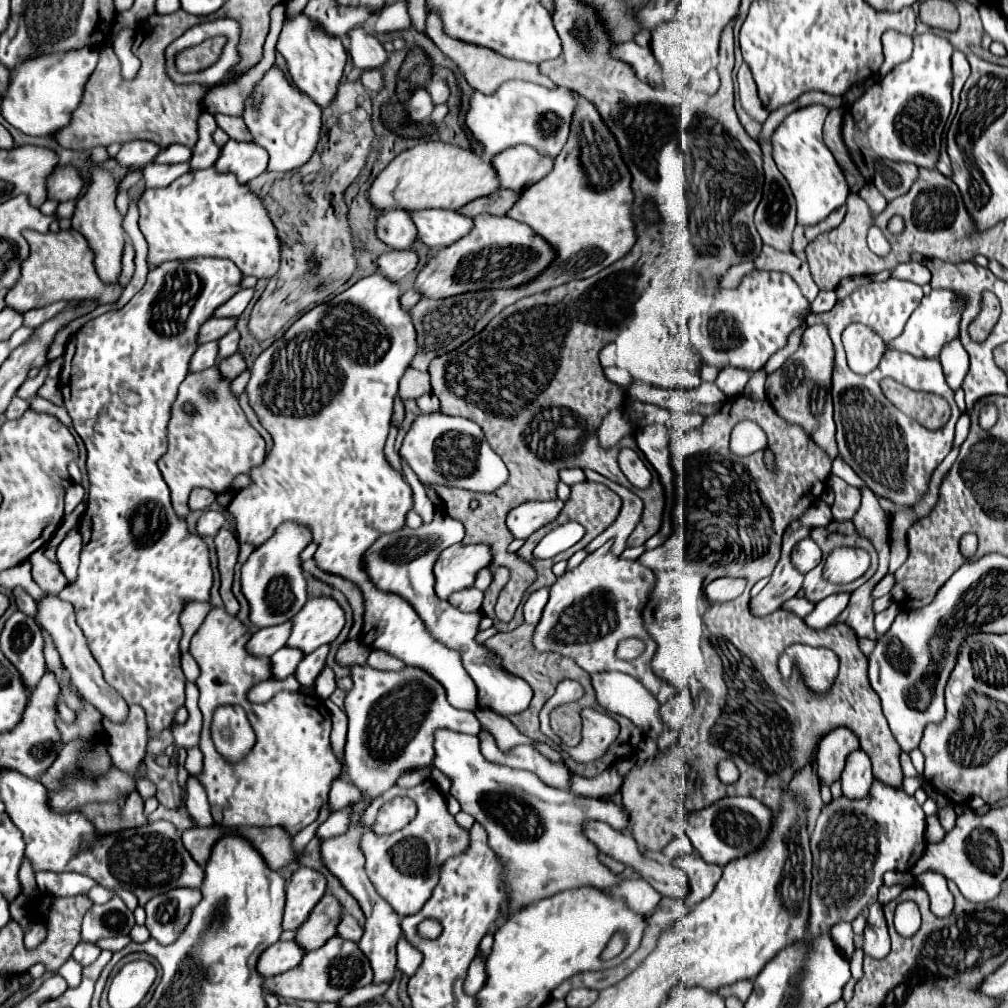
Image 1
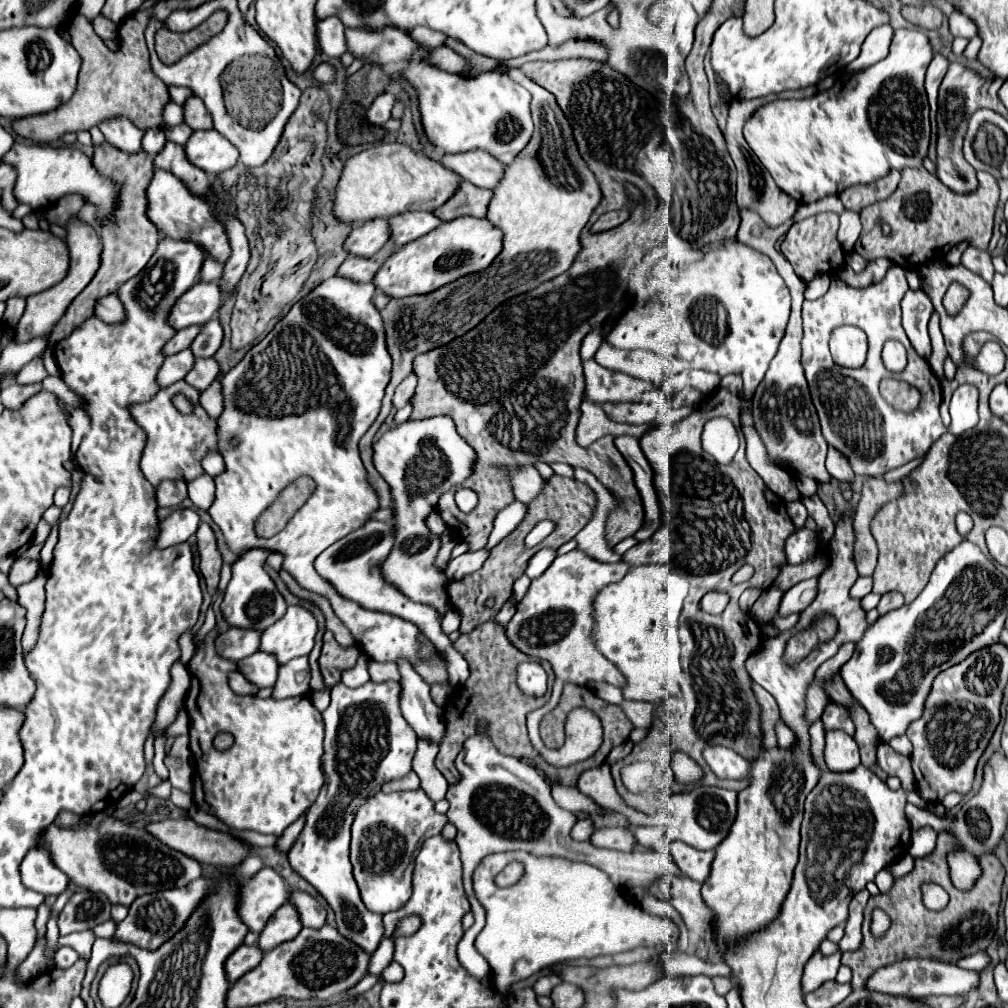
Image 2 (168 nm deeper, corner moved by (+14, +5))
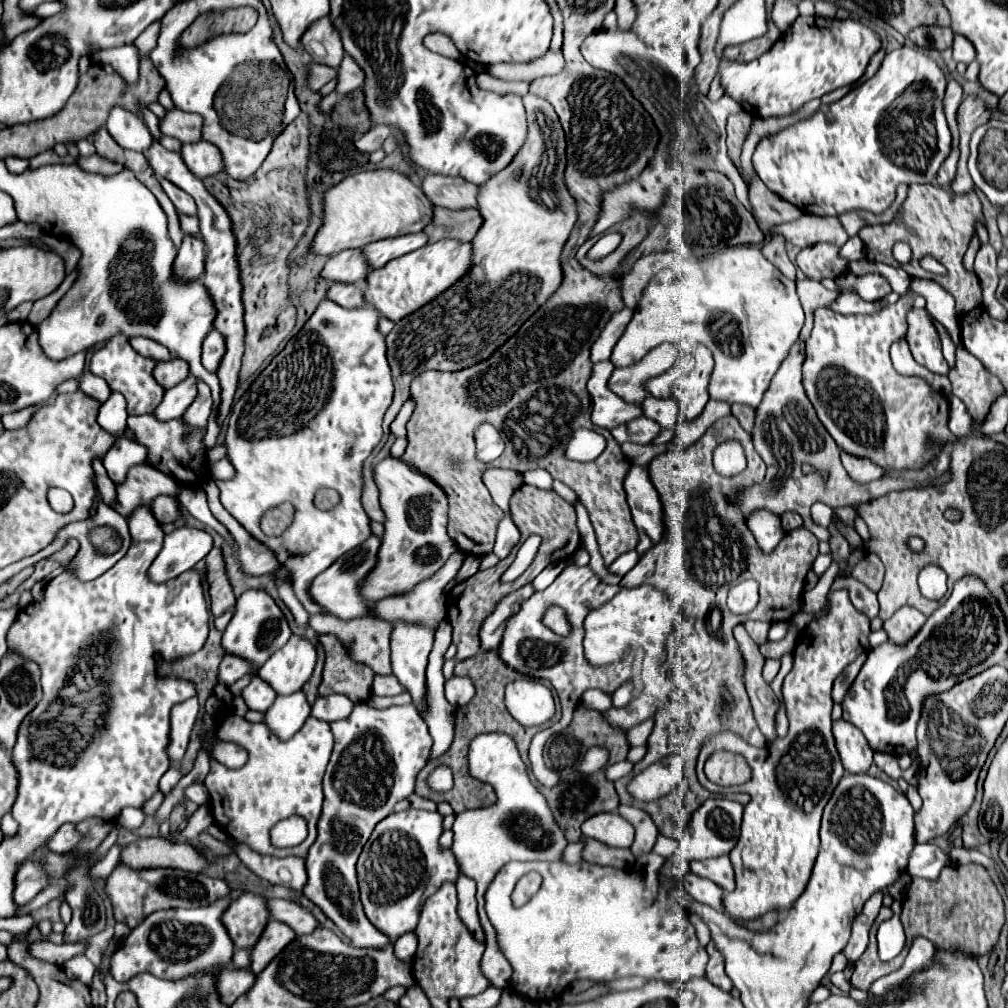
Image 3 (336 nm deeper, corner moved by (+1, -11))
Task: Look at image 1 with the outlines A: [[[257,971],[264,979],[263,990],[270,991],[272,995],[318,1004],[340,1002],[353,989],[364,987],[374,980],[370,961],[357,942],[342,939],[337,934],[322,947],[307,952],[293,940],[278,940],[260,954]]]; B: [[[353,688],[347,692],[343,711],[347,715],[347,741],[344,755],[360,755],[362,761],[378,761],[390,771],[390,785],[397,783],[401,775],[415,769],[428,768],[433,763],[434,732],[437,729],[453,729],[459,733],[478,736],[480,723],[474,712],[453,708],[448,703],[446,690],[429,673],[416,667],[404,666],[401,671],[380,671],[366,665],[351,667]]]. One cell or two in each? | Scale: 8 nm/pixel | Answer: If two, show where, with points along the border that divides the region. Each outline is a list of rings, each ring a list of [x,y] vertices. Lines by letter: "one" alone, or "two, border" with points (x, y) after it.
A: two, border (305, 952), (291, 968), (274, 976), (269, 976), (264, 980)
B: one

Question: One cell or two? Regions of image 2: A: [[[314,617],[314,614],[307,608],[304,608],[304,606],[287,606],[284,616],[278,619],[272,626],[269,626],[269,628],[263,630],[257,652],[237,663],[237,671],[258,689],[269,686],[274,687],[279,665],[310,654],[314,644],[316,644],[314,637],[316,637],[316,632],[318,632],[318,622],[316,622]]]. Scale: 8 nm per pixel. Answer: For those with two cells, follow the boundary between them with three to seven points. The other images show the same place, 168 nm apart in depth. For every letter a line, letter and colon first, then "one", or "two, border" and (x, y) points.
A: two, border (259, 649), (271, 653), (276, 658), (278, 665)

